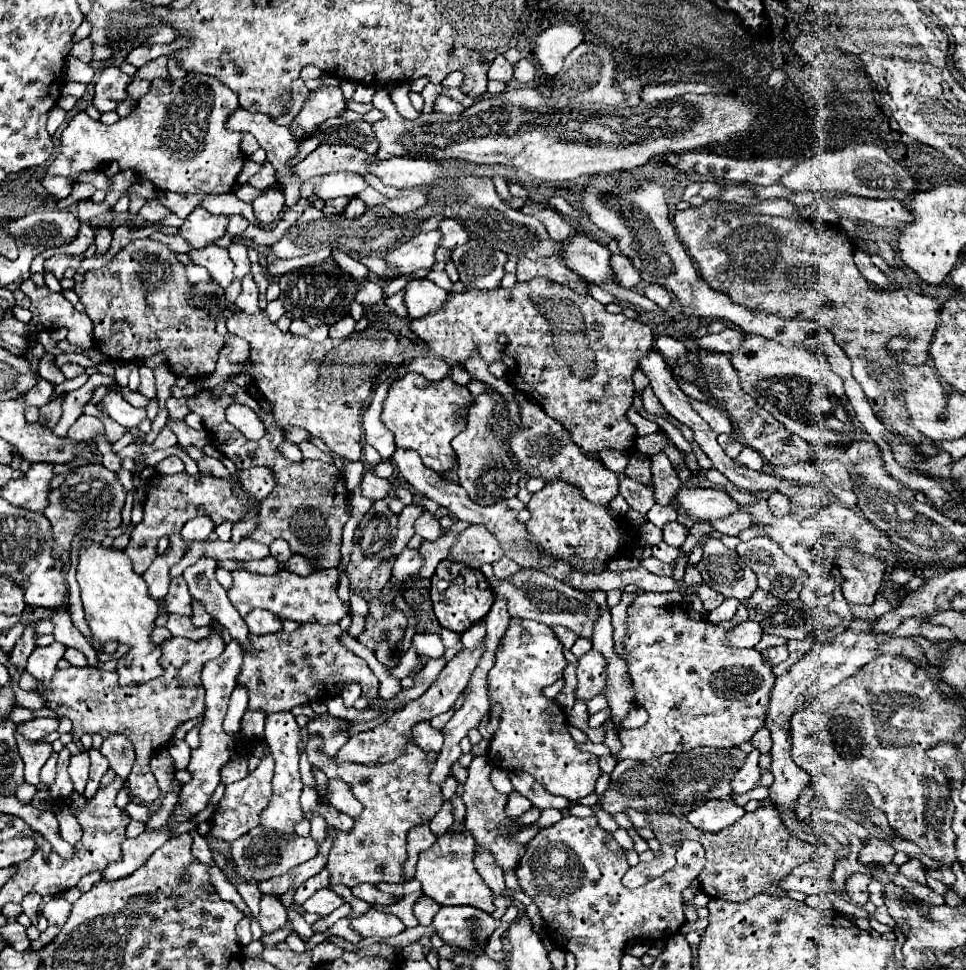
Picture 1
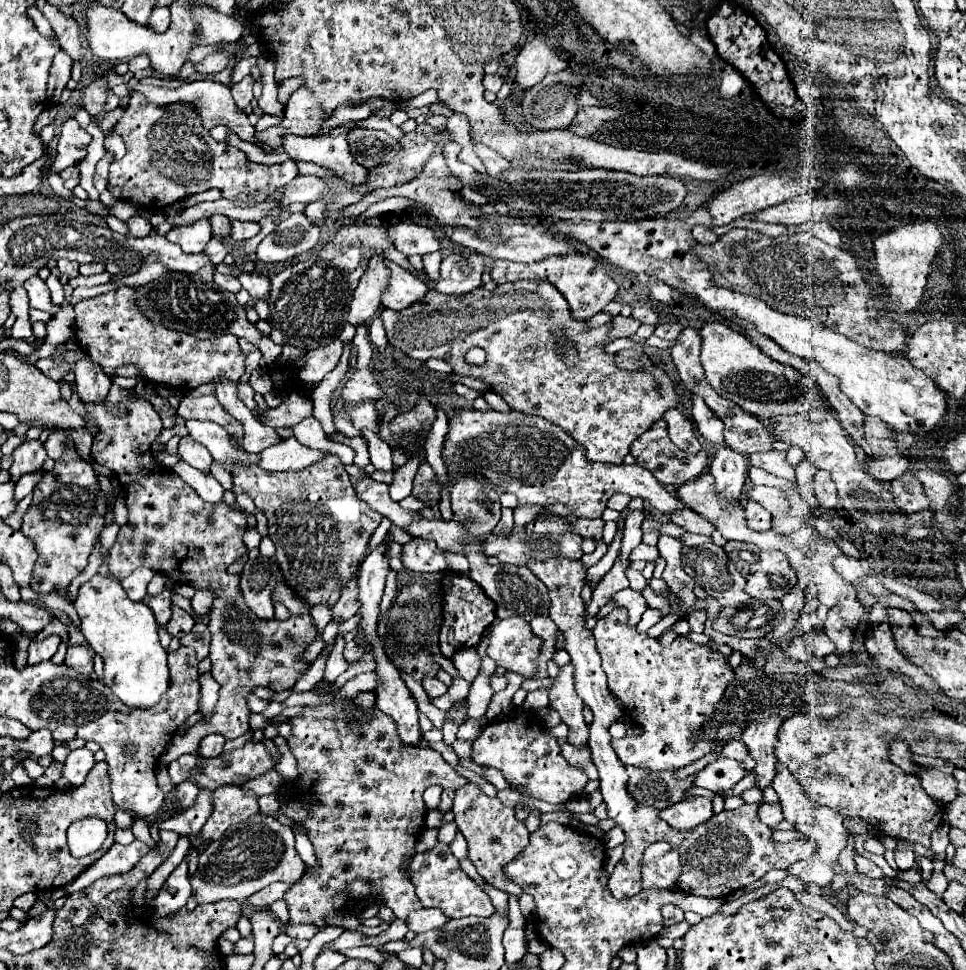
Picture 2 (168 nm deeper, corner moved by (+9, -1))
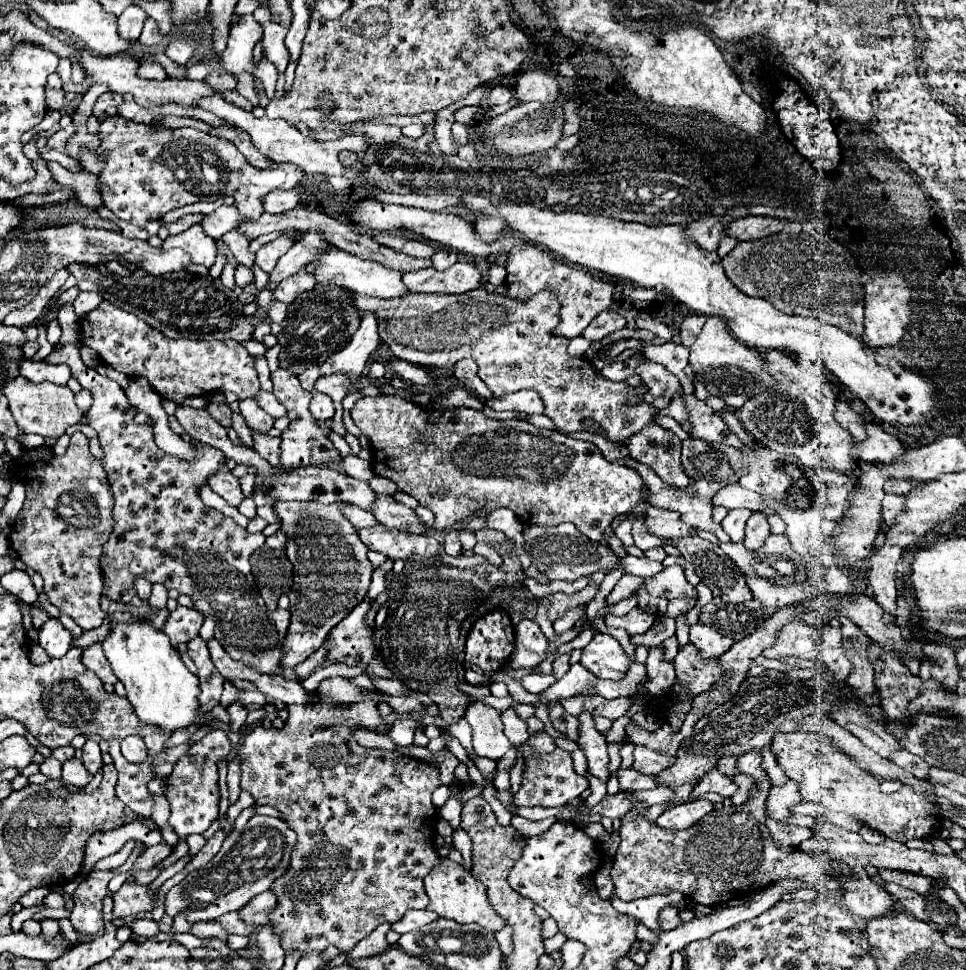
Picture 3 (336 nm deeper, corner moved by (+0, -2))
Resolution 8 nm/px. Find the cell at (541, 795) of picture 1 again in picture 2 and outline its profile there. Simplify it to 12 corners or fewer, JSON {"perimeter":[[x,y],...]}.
{"perimeter":[[487,768],[485,778],[497,790],[515,788],[497,768]]}

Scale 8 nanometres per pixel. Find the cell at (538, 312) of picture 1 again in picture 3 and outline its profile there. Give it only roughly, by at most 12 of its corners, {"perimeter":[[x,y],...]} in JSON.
{"perimeter":[[352,293],[394,357],[472,357],[496,397],[538,391],[564,431],[592,419],[624,445],[656,417],[552,337],[552,293],[528,305]]}

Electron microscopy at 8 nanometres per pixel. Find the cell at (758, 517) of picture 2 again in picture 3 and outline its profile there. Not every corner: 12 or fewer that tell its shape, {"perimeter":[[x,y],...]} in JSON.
{"perimeter":[[752,513],[744,547],[758,551],[770,535],[766,515]]}

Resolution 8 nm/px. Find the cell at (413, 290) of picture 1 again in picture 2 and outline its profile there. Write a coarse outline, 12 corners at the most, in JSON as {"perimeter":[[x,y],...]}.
{"perimeter":[[395,262],[385,308],[403,310],[423,300],[429,288]]}

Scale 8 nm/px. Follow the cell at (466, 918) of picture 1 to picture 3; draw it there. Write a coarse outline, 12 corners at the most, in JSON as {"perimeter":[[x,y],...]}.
{"perimeter":[[406,911],[392,931],[408,933],[436,921],[436,913]]}

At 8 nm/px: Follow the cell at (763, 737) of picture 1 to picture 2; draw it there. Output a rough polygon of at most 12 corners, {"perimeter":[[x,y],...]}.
{"perimeter":[[731,740],[721,754],[743,762],[749,772],[755,768],[743,740]]}

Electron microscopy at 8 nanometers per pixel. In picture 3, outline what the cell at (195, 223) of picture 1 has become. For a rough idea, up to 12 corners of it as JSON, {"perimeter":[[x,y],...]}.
{"perimeter":[[200,223],[170,235],[162,249],[180,247],[192,263],[212,267],[216,241]]}

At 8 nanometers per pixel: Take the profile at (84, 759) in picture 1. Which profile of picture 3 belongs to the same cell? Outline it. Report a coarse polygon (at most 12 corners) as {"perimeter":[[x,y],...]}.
{"perimeter":[[96,741],[82,747],[82,763],[92,775],[102,767],[102,753]]}

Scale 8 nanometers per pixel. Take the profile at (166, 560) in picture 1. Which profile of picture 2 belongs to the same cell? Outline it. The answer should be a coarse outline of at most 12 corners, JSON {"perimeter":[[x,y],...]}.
{"perimeter":[[141,566],[121,580],[131,600],[147,596],[155,570]]}

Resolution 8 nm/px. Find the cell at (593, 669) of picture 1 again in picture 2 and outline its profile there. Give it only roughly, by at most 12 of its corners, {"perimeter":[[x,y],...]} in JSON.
{"perimeter":[[575,666],[561,668],[549,704],[569,726],[569,742],[587,744]]}

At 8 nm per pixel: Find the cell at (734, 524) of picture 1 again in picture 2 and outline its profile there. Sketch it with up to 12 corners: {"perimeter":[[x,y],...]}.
{"perimeter":[[689,508],[671,514],[669,520],[691,534],[713,534],[717,530]]}

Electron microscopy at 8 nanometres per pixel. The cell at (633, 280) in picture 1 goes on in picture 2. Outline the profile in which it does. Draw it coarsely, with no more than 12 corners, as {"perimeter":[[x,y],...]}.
{"perimeter":[[593,254],[521,264],[497,260],[491,278],[547,282],[577,320],[601,312],[619,292]]}

